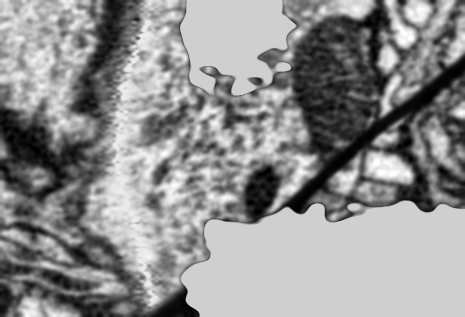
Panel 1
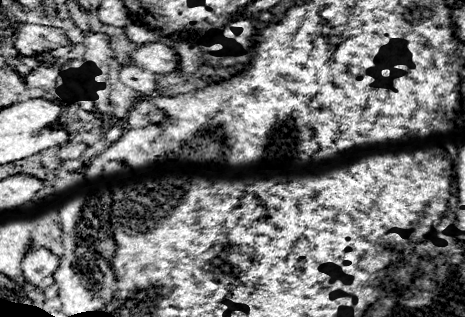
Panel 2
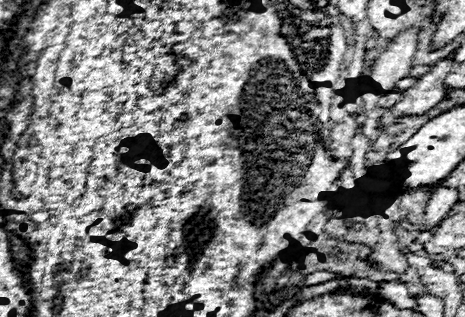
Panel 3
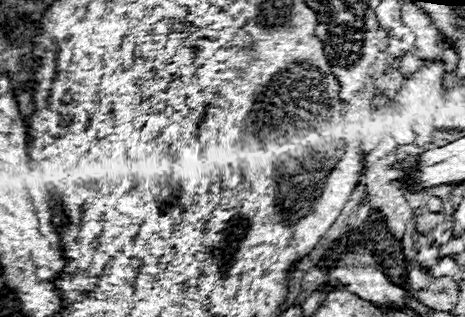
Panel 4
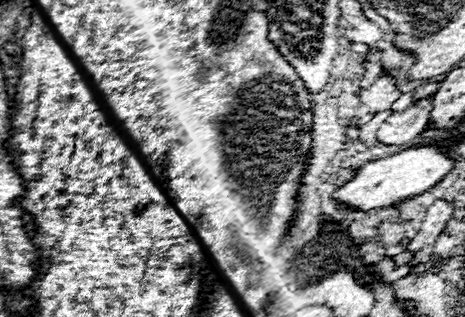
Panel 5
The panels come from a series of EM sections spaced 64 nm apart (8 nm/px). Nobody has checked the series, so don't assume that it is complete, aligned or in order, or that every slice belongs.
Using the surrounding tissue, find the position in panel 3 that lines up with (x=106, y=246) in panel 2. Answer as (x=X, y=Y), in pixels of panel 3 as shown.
(x=296, y=27)

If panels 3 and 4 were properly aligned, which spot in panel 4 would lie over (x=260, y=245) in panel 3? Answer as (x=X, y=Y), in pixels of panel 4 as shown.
(x=295, y=229)

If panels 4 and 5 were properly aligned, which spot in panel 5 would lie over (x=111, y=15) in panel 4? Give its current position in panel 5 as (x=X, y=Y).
(x=84, y=38)

